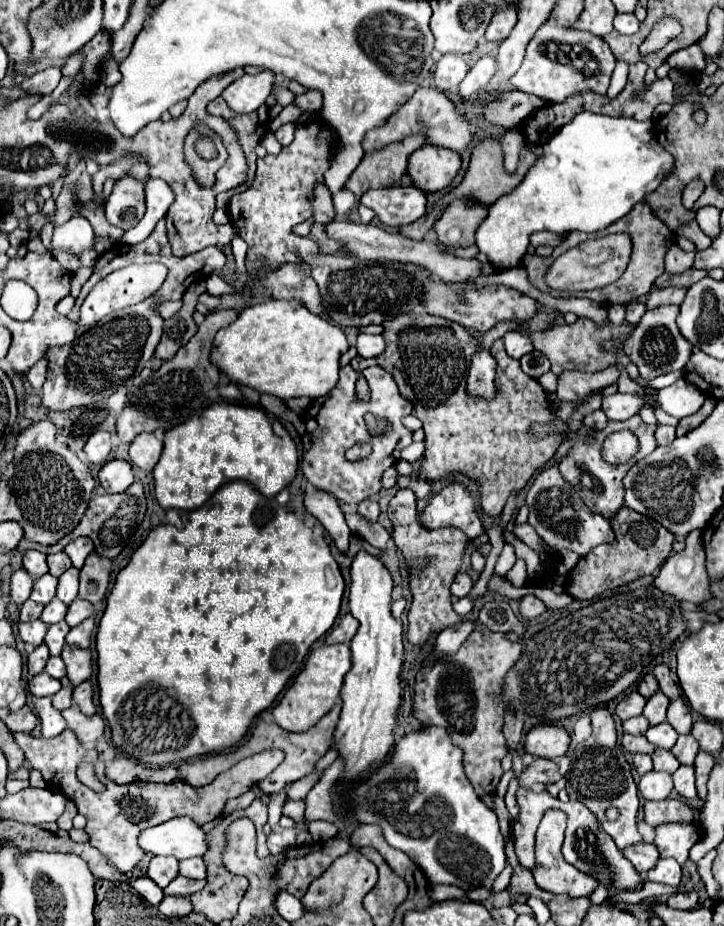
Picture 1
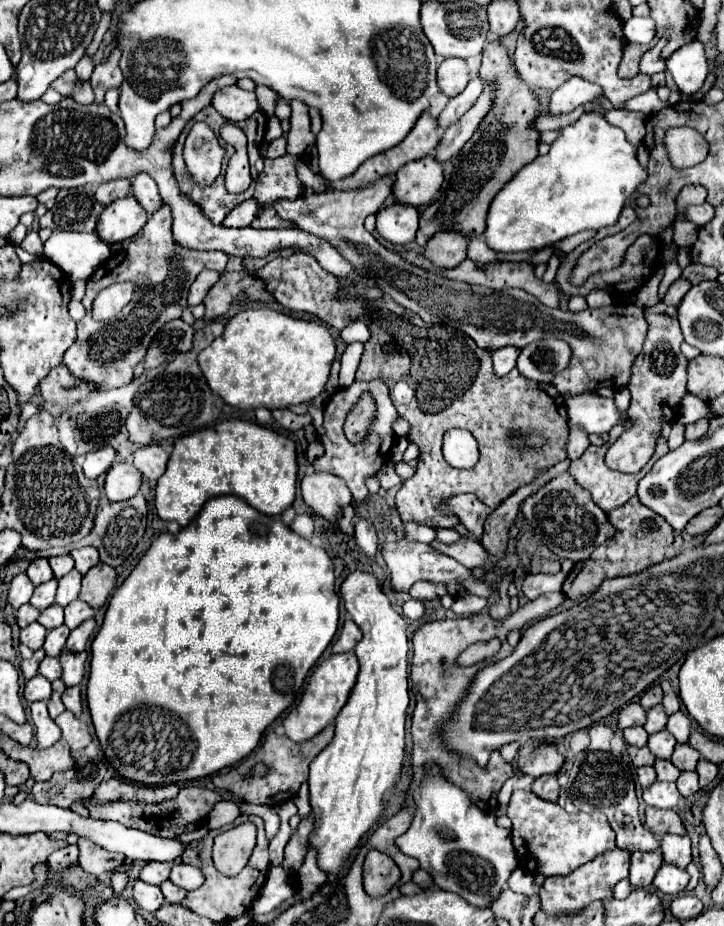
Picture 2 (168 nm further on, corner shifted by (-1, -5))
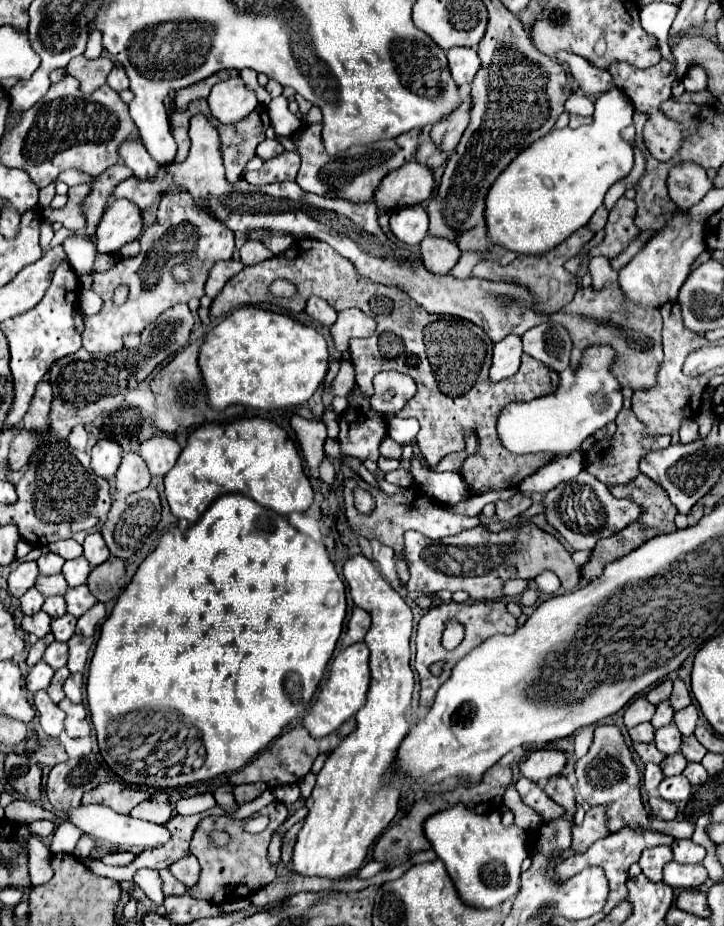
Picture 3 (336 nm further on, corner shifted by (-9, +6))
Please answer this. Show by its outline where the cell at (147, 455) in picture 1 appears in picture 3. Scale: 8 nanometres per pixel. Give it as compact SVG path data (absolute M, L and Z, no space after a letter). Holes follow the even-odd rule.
M158 435L140 445L140 457L146 461L152 475L164 477L176 463L182 447L168 435Z

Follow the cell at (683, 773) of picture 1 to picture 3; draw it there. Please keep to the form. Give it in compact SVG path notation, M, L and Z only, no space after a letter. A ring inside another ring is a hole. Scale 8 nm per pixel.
M688 763L688 767L684 769L684 775L688 777L688 781L690 781L692 785L700 785L700 783L704 783L706 777L708 777L706 769L704 769L700 763Z

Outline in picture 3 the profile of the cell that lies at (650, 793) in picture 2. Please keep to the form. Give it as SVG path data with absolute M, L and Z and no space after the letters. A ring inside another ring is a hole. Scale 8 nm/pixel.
M684 775L664 777L658 791L660 791L662 799L666 799L670 803L680 803L690 797L690 781Z

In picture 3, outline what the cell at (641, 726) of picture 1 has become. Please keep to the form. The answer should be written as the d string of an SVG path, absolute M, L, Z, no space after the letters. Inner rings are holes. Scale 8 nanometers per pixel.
M640 723L640 725L632 727L628 733L630 733L630 739L634 743L652 743L654 741L654 727L652 727L652 723Z

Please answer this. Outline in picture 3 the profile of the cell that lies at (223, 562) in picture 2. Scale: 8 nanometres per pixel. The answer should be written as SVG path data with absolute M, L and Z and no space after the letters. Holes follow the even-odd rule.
M236 493L218 497L200 517L200 521L188 527L188 531L180 531L174 527L162 535L158 547L142 561L136 575L132 577L132 583L120 593L110 617L100 627L100 639L88 667L86 693L102 759L106 761L110 771L126 785L148 787L152 791L180 789L196 781L214 779L226 771L240 771L256 753L260 753L276 737L280 737L280 733L292 719L306 713L324 677L326 663L330 661L336 641L342 633L344 615L344 583L340 581L322 543L296 531L286 517L280 517L278 513L256 505L256 501L252 501L250 497Z

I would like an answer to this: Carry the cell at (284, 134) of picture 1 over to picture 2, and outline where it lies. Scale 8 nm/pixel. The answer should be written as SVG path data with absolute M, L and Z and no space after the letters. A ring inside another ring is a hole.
M280 136L280 138L270 142L270 146L268 146L268 158L278 158L278 156L284 156L284 154L286 154L286 138Z

